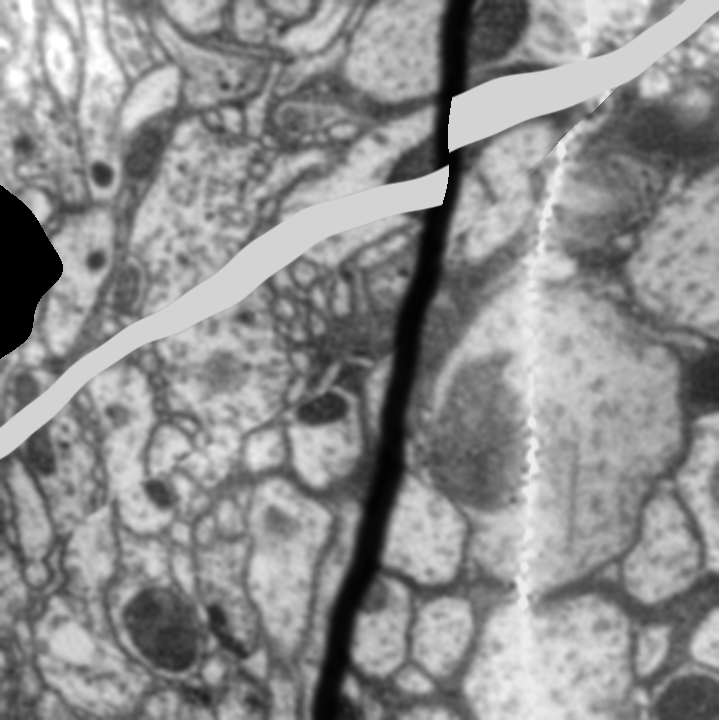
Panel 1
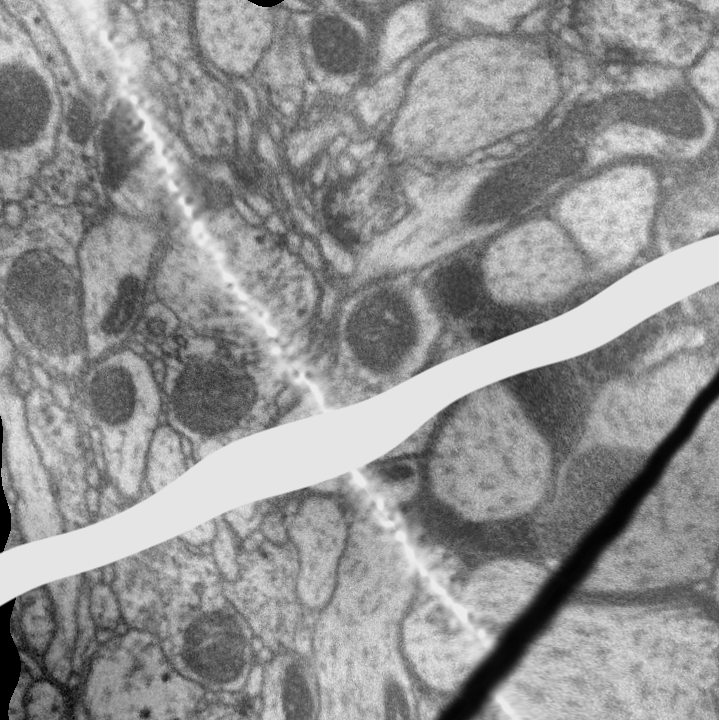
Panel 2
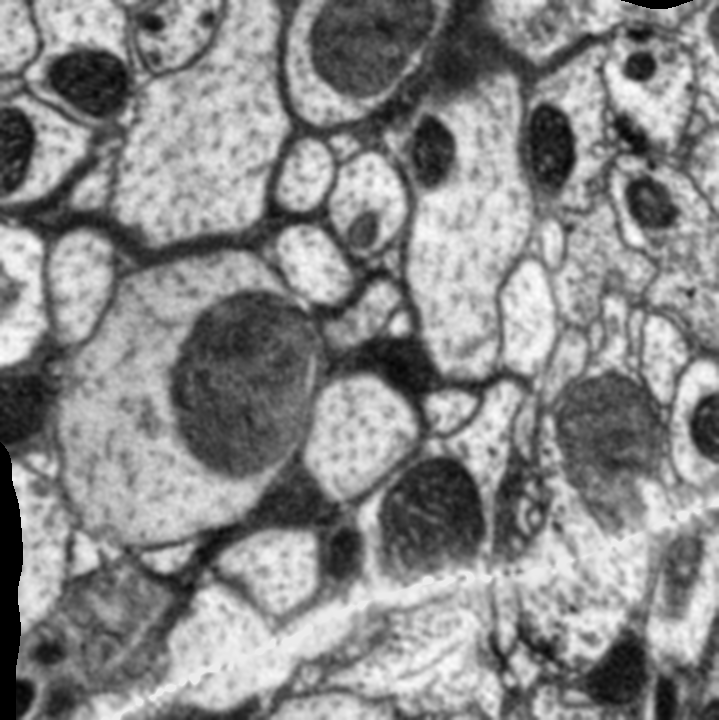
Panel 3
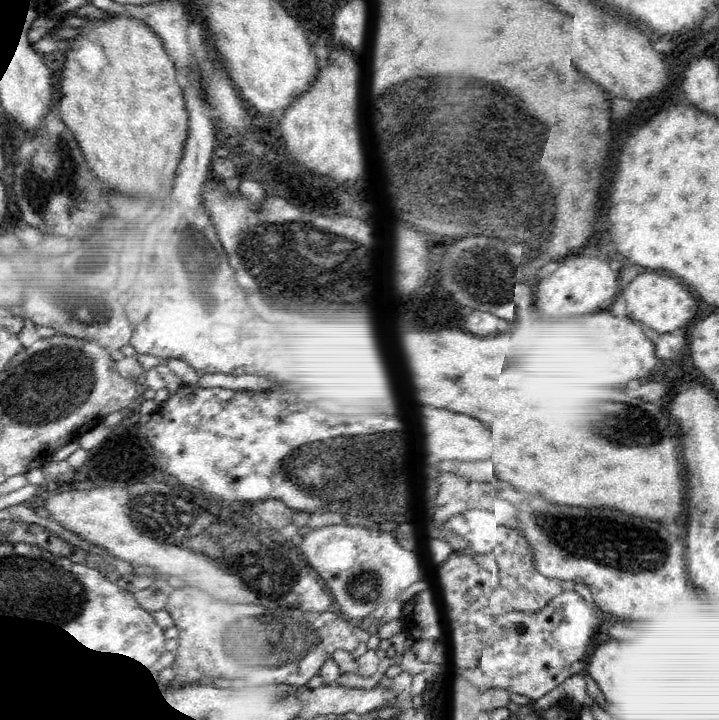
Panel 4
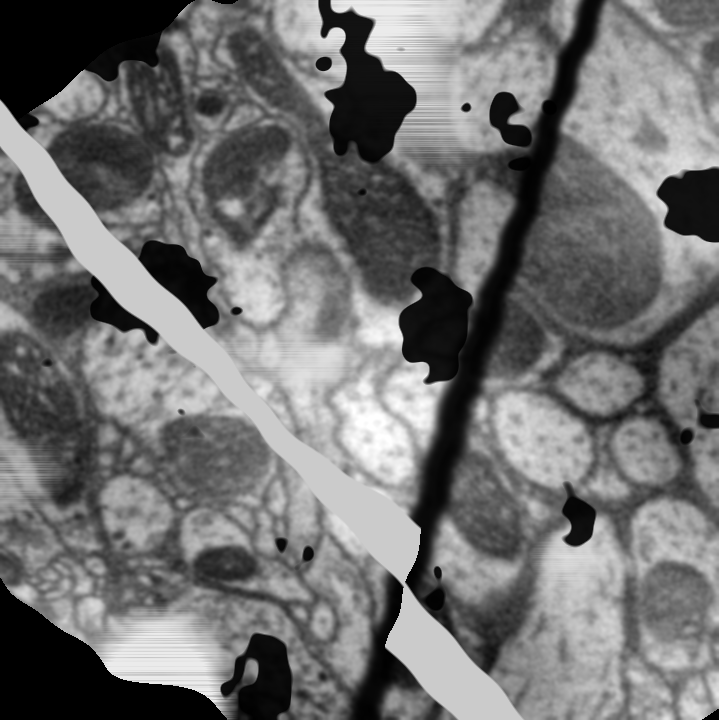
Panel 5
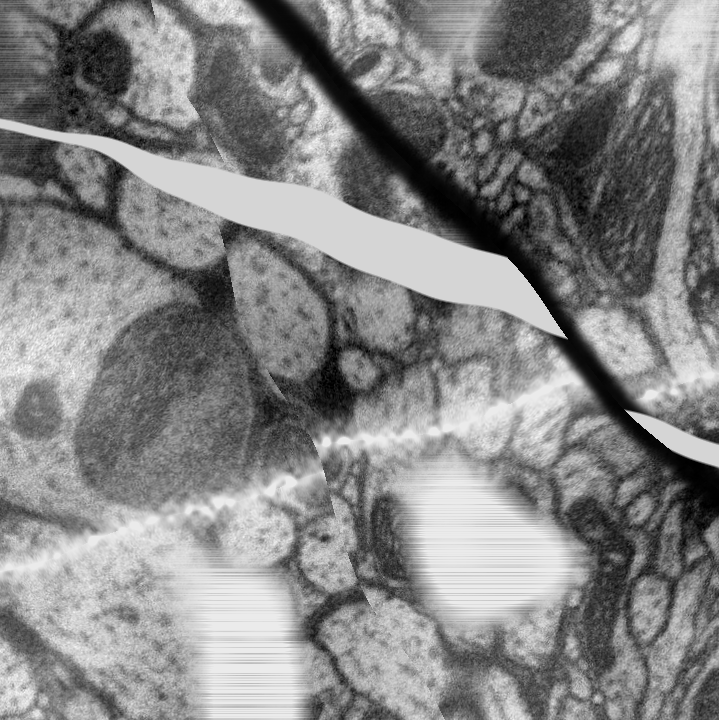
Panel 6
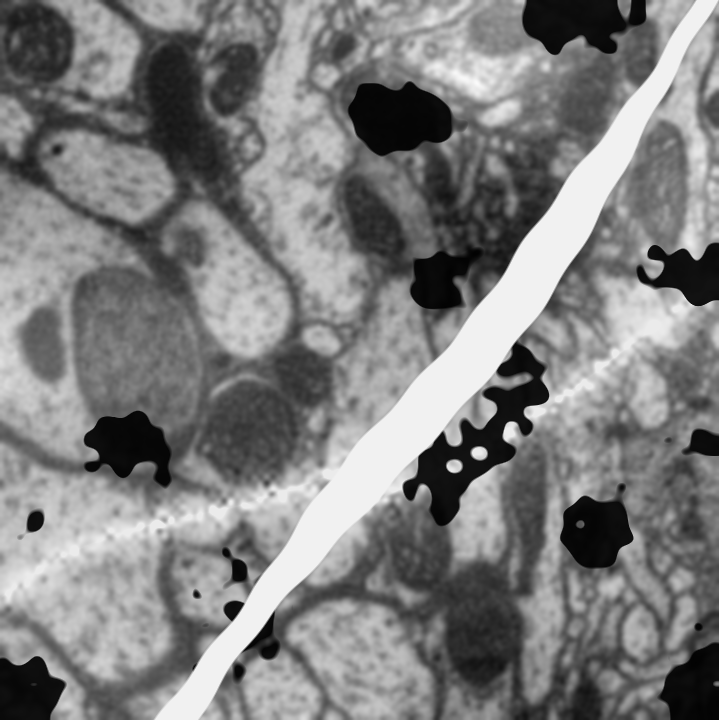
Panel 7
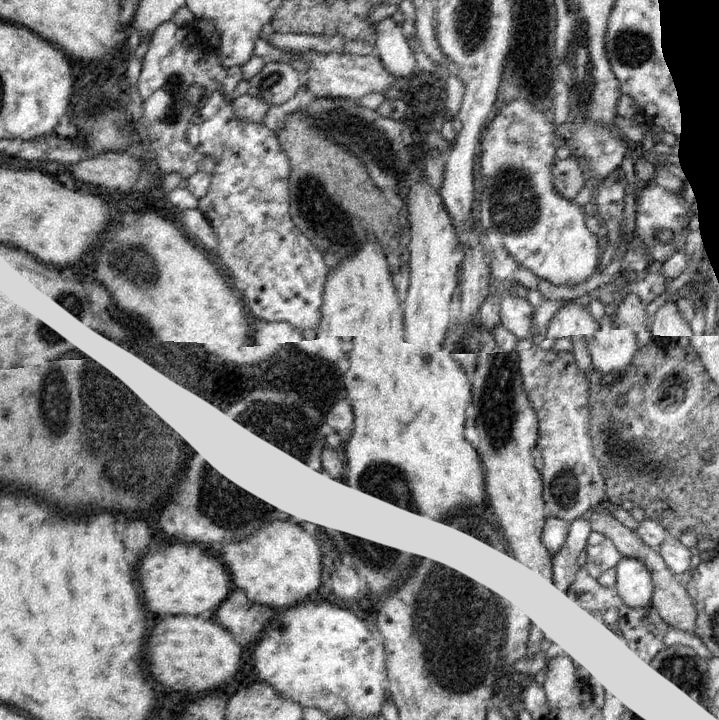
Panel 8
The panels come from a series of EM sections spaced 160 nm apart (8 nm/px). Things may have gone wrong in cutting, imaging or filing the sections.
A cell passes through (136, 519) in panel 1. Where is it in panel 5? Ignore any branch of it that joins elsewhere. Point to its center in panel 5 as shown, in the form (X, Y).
(216, 553)

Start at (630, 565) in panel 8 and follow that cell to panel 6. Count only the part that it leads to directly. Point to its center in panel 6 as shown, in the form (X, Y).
(650, 598)

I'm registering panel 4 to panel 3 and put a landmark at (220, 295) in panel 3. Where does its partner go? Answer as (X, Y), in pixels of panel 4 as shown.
(564, 215)

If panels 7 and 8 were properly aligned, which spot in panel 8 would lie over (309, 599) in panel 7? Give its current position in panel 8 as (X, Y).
(285, 632)

